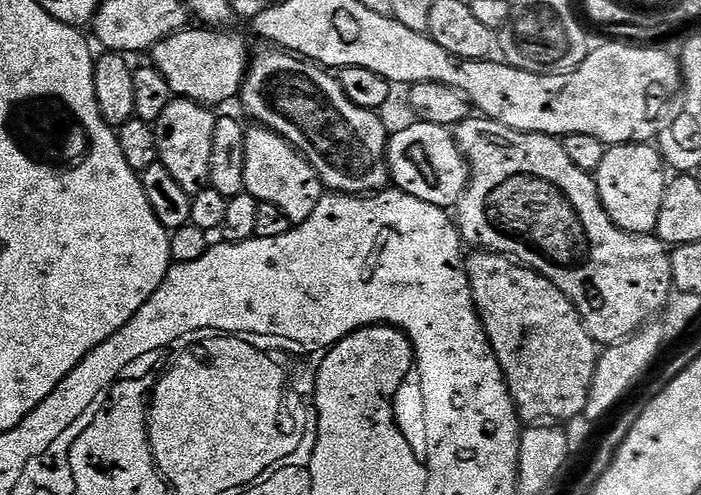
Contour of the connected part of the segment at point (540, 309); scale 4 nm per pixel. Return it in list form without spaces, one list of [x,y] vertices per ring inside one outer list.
[[[476,250],[466,260],[468,281],[476,313],[498,358],[508,393],[516,403],[516,415],[524,422],[564,422],[579,417],[584,411],[598,359],[598,345],[586,330],[578,310],[542,274],[499,252]]]

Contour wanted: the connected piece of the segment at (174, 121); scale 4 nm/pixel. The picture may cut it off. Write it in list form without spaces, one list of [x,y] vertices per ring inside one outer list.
[[[172,98],[154,123],[160,155],[158,163],[170,170],[174,182],[178,182],[178,186],[182,186],[190,197],[209,187],[210,150],[214,148],[214,126],[217,122],[212,112],[211,107],[198,104],[195,100]]]

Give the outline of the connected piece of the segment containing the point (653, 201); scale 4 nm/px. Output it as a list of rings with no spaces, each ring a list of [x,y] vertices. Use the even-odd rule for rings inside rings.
[[[651,143],[617,144],[605,151],[594,179],[606,214],[619,228],[643,236],[655,233],[666,183],[664,172],[666,165]]]

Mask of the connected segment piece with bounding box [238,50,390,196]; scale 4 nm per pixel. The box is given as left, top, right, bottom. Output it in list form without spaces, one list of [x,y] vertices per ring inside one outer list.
[[[268,50],[265,56],[260,56],[251,61],[248,69],[248,74],[244,78],[244,87],[240,90],[238,97],[239,103],[244,103],[244,108],[253,116],[255,123],[261,128],[268,128],[274,134],[278,134],[282,138],[286,138],[286,142],[290,142],[290,146],[297,148],[306,158],[306,162],[310,162],[310,166],[314,166],[314,170],[318,174],[318,178],[324,183],[325,189],[329,193],[342,192],[350,196],[363,196],[373,192],[381,191],[390,184],[388,174],[388,161],[386,153],[388,150],[388,138],[390,135],[389,129],[384,129],[384,124],[379,119],[377,113],[370,110],[362,110],[358,106],[354,106],[354,102],[350,102],[350,98],[346,98],[346,94],[342,90],[339,79],[329,69],[312,63],[310,60],[305,60],[303,56],[295,55],[291,52],[283,50]]]

